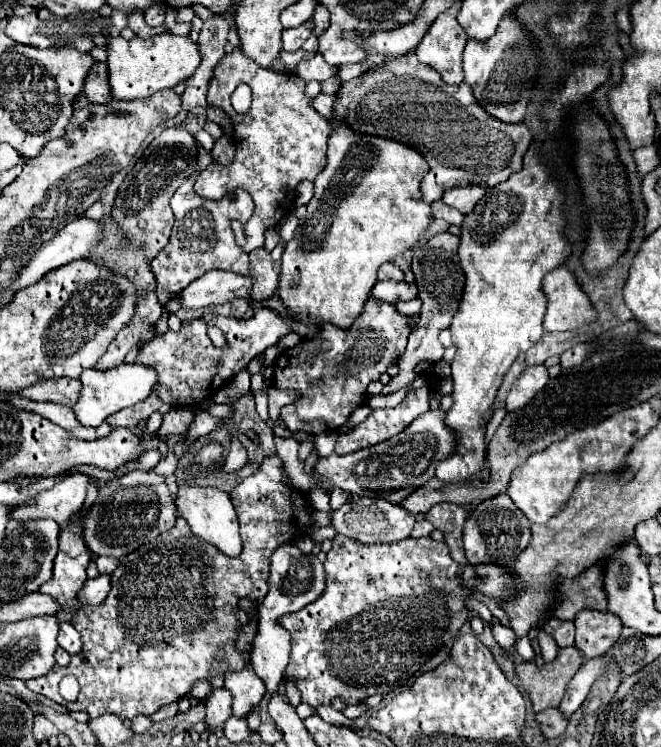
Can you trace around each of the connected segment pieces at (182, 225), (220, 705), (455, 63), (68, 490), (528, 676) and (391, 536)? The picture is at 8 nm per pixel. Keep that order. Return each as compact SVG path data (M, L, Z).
M188 179L174 193L172 211L176 221L170 243L150 263L156 277L156 295L162 305L174 299L186 285L212 269L248 275L248 255L236 245L234 233L230 231L230 221L239 220L245 223L254 212L254 203L246 191L236 189L222 201L208 201L194 191L194 181Z
M226 687L210 689L206 697L206 723L208 727L222 727L226 719L232 715L232 695Z
M456 1L450 9L446 9L438 19L430 25L422 43L416 49L416 57L434 67L442 79L450 85L458 85L464 81L462 75L462 51L466 47L466 33L456 21L460 11L460 1Z
M84 473L66 475L66 479L58 481L52 489L38 493L30 499L28 505L20 505L10 511L10 519L54 519L58 525L68 523L70 515L82 509L86 499L86 489L96 479L90 479Z
M578 647L560 649L558 657L550 663L544 663L542 667L536 663L516 661L514 671L532 701L534 713L560 705L570 679L582 663L584 655Z
M354 499L352 503L344 503L338 511L332 513L332 525L340 535L358 539L366 545L374 545L374 543L394 543L400 539L410 537L410 531L414 527L414 517L410 513L406 513L400 505L388 503L384 499L374 499L370 505L358 505L358 499Z

